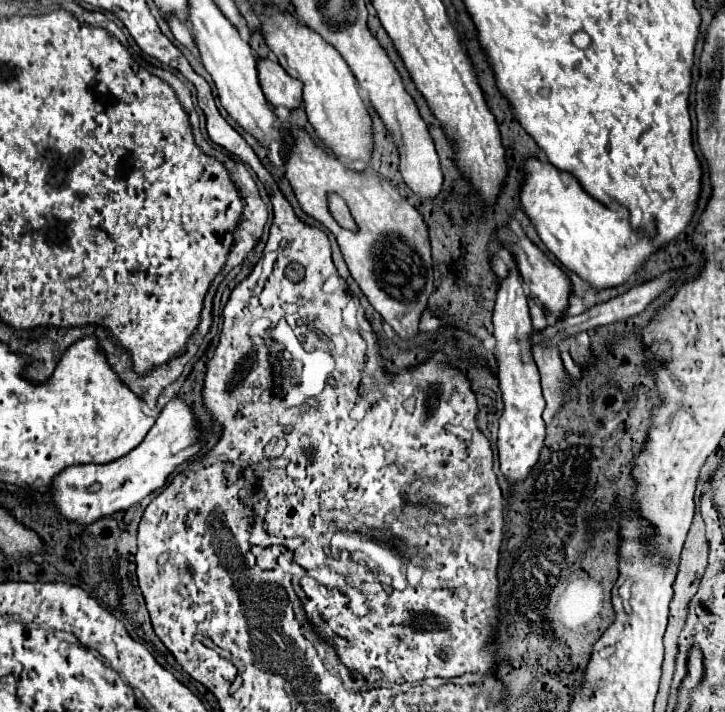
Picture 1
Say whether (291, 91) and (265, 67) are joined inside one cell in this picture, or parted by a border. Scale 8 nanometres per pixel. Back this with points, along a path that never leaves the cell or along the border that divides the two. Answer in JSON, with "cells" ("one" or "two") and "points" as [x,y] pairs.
{"cells":"one","points":[[290,84]]}

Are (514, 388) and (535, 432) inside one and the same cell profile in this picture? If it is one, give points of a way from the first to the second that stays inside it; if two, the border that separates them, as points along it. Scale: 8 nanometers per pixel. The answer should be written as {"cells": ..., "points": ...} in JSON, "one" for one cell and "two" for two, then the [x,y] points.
{"cells":"one","points":[[533,403]]}

